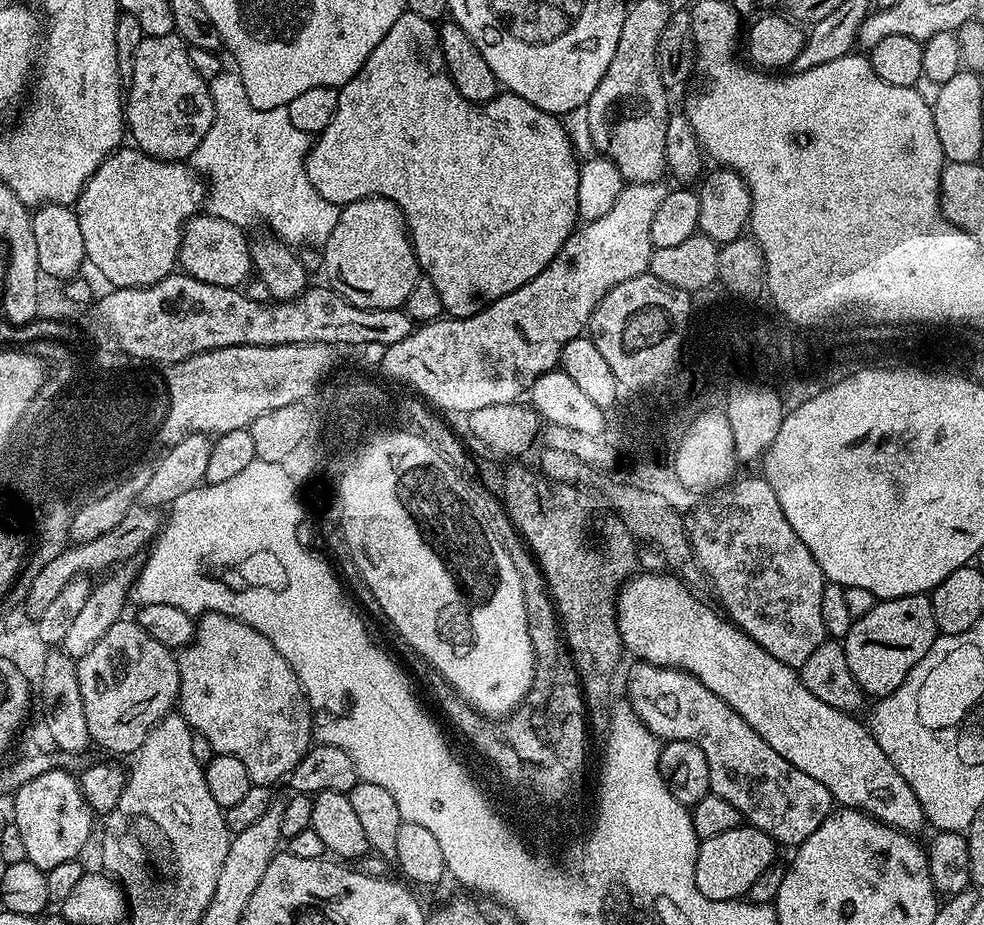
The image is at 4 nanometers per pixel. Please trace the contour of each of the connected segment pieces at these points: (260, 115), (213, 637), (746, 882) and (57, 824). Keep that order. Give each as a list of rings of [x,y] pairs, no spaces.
[[[222,70],[218,78],[208,81],[208,89],[214,102],[214,122],[190,158],[191,167],[207,184],[207,215],[226,218],[226,222],[234,222],[234,226],[245,230],[252,230],[255,224],[265,224],[271,235],[289,246],[323,246],[334,226],[338,226],[341,205],[326,202],[310,182],[307,174],[309,133],[294,127],[287,108],[254,110],[250,98],[246,98],[246,86],[242,86],[240,73],[235,70]]]
[[[205,612],[195,621],[196,633],[192,642],[178,652],[178,674],[180,675],[180,695],[178,712],[184,717],[195,735],[210,742],[213,753],[233,756],[246,766],[253,785],[273,786],[283,781],[298,766],[301,758],[308,753],[313,743],[312,709],[301,688],[294,670],[274,650],[274,642],[246,622],[235,620],[232,616]]]
[[[741,826],[726,830],[726,834],[717,834],[715,838],[701,840],[696,863],[696,881],[698,890],[711,900],[739,900],[754,886],[758,874],[773,867],[778,845],[757,828]]]
[[[55,768],[38,778],[30,778],[26,786],[16,789],[12,800],[11,823],[18,826],[26,846],[26,860],[49,872],[61,862],[70,862],[81,855],[80,851],[92,836],[92,807],[80,789],[79,779],[71,771]]]

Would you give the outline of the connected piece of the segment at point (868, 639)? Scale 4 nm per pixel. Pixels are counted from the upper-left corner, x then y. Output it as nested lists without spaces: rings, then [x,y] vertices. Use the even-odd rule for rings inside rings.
[[[931,595],[903,596],[893,600],[881,600],[873,605],[865,616],[857,615],[853,619],[852,629],[849,630],[847,636],[843,637],[842,645],[854,682],[869,697],[879,698],[890,695],[894,690],[898,690],[898,686],[902,686],[902,682],[906,682],[906,674],[910,674],[912,667],[921,660],[926,650],[930,650],[930,646],[935,642],[938,629]]]

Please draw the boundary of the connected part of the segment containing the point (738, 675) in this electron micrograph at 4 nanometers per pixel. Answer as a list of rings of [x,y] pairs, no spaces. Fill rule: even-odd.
[[[644,570],[639,574],[633,575],[620,589],[619,596],[616,597],[616,617],[618,618],[618,630],[621,634],[621,642],[623,647],[636,655],[637,661],[645,664],[657,664],[663,668],[681,668],[683,672],[689,672],[694,678],[698,678],[698,682],[702,682],[702,686],[706,686],[706,690],[714,690],[714,694],[718,694],[718,698],[722,698],[722,702],[726,702],[726,706],[730,706],[730,710],[734,710],[738,714],[742,714],[742,718],[746,718],[746,722],[750,726],[750,730],[754,730],[758,734],[762,734],[762,738],[766,738],[766,742],[770,742],[773,750],[778,750],[778,754],[782,754],[782,758],[786,758],[786,762],[790,762],[790,766],[798,766],[798,770],[802,770],[802,774],[810,774],[810,778],[822,782],[822,786],[826,786],[826,790],[832,792],[833,801],[837,805],[846,808],[856,808],[859,812],[865,812],[867,816],[874,817],[884,824],[888,824],[891,828],[897,828],[900,832],[916,834],[920,827],[925,827],[924,811],[918,802],[918,798],[914,794],[914,790],[910,790],[910,786],[902,778],[902,774],[898,774],[898,770],[894,766],[894,762],[890,762],[890,758],[886,758],[886,754],[882,750],[882,746],[878,746],[878,742],[872,737],[869,725],[867,723],[859,724],[855,719],[855,715],[842,712],[833,706],[828,706],[821,699],[816,698],[803,685],[800,680],[800,673],[797,669],[792,668],[789,664],[778,662],[778,658],[774,658],[771,654],[761,646],[757,640],[750,638],[744,633],[736,623],[731,619],[719,616],[714,609],[702,601],[696,600],[697,593],[693,591],[688,584],[684,583],[680,577],[675,574],[667,574],[660,570]]]

